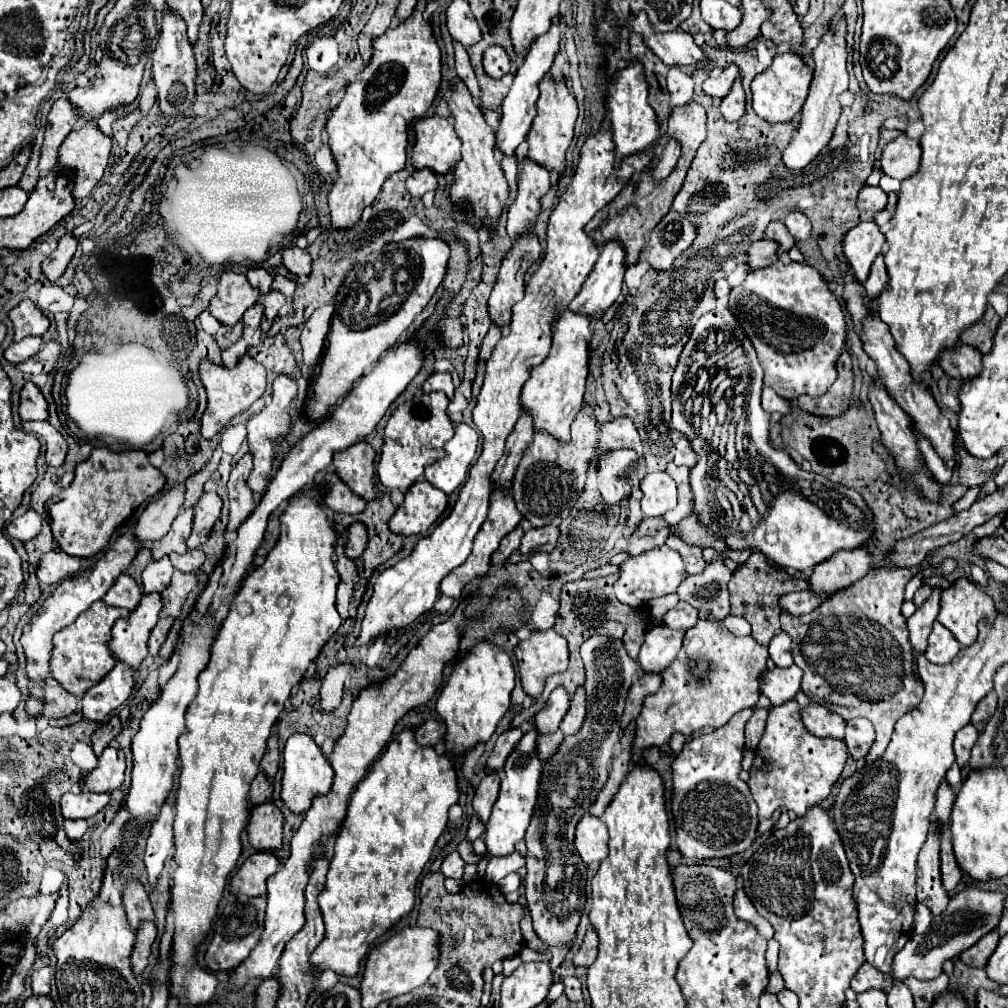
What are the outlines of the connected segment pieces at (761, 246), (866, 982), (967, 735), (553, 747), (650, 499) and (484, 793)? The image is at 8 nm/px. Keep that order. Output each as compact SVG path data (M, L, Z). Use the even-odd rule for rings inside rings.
M760 239L760 241L756 241L756 243L748 249L748 255L750 255L748 265L750 265L752 269L768 267L768 265L772 265L772 263L778 259L778 251L780 251L778 241Z
M868 963L860 965L860 969L856 971L856 975L850 981L850 987L856 993L868 991L868 989L890 989L892 985L894 985L894 981L888 973L880 973L878 969L874 969Z
M968 723L966 727L962 727L958 733L956 733L956 739L954 739L954 753L956 753L956 763L960 767L968 765L968 757L970 757L970 751L972 751L972 745L976 743L976 737L978 737L978 731L972 723Z
M556 731L554 735L540 735L540 745L538 745L540 759L544 759L544 761L550 759L560 749L562 741L564 741L564 733L560 733L560 731Z
M648 473L640 489L644 493L642 511L646 517L662 517L676 507L676 483L668 473Z
M492 771L488 773L478 789L476 789L476 795L474 795L474 801L472 801L472 807L476 811L476 815L480 817L480 821L486 825L488 819L490 819L490 813L492 813L492 807L498 799L498 787L500 787L500 781L502 781L502 771Z

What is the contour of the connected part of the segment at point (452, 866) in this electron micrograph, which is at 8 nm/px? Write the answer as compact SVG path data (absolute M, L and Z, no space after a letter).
M452 851L444 863L442 863L442 873L444 877L452 877L452 879L460 879L462 877L462 871L464 871L464 861L460 857L458 851Z

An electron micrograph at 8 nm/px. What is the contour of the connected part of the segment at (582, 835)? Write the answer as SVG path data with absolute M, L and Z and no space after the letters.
M584 815L576 825L576 849L586 865L608 857L608 829L602 819Z

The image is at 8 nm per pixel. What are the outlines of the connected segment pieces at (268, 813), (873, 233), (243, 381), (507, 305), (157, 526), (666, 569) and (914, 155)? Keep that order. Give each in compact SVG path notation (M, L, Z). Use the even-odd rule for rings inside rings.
M274 803L254 805L246 829L252 847L258 851L278 851L282 847L282 825L284 815Z
M874 221L860 223L844 235L842 251L850 263L850 271L860 283L866 281L870 273L870 265L876 259L876 255L882 253L884 243L886 239Z
M246 355L238 361L238 365L234 369L204 363L200 367L200 379L202 379L206 393L208 393L208 409L202 415L202 437L204 439L212 439L214 435L218 435L228 425L228 421L232 417L248 411L252 407L252 403L266 389L266 369L258 361L254 361Z
M524 233L524 237L516 241L512 249L506 253L498 273L498 281L488 301L490 319L496 327L500 329L508 327L510 309L514 303L522 301L526 291L524 275L538 257L540 257L540 243L534 233Z
M184 485L172 487L168 493L164 493L160 499L152 501L140 515L136 529L134 529L134 537L140 543L140 547L148 547L148 543L154 543L158 539L162 539L168 531L172 521L176 519L176 515L182 509L182 501L184 501Z
M660 545L652 551L646 551L638 557L630 557L626 563L620 565L620 579L616 581L616 597L626 605L644 605L650 599L674 593L676 587L688 577L682 557L668 549L666 545Z
M900 135L898 139L890 141L884 147L882 171L888 177L904 181L918 173L920 157L922 157L922 151L920 151L918 141L910 139L908 135Z

